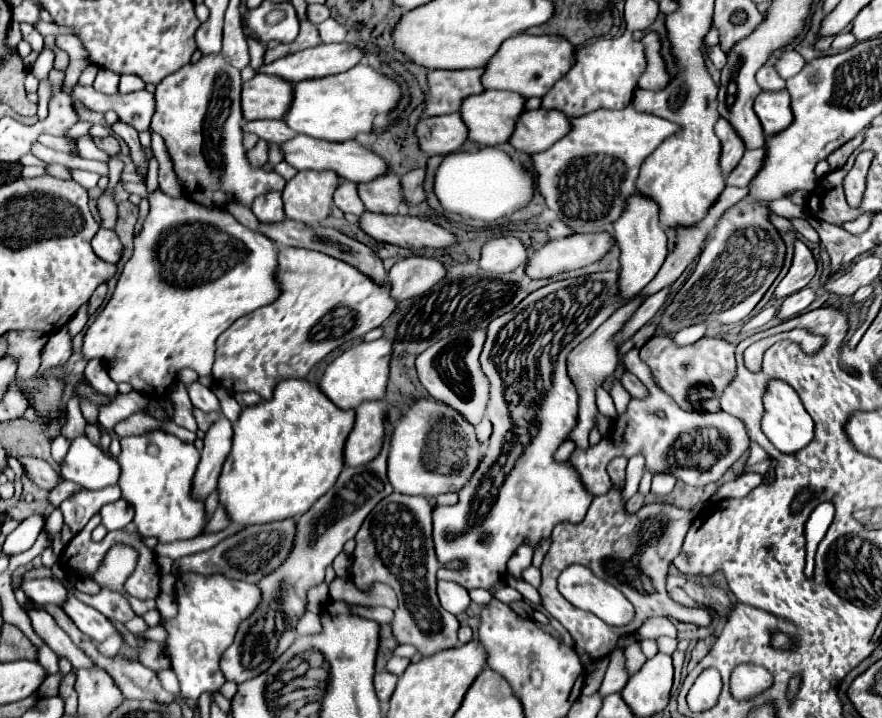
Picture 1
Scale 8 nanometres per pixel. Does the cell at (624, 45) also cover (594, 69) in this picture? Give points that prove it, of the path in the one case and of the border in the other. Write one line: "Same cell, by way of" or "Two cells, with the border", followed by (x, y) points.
Same cell, by way of (607, 61)

